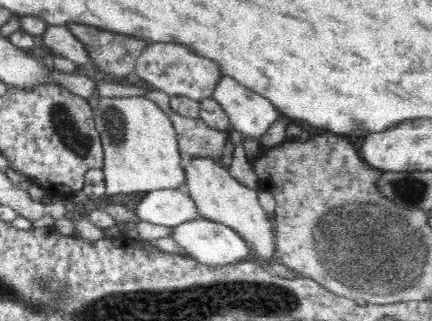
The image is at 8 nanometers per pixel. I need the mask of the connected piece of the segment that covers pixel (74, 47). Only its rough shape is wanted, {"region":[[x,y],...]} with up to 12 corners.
{"region":[[48,24],[42,41],[55,56],[92,64],[84,43],[65,26]]}

